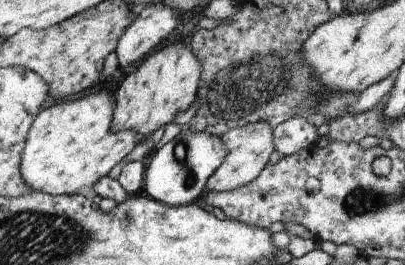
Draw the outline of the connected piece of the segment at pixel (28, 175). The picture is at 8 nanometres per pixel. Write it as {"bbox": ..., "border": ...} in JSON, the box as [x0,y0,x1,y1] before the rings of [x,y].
{"bbox":[21,86,139,196],"border":[[[98,86],[84,95],[49,103],[42,109],[32,122],[21,155],[21,176],[33,191],[53,196],[88,194],[97,179],[107,176],[112,167],[134,149],[139,142],[139,135],[134,130],[111,130],[114,108],[114,92],[102,90]]]}

